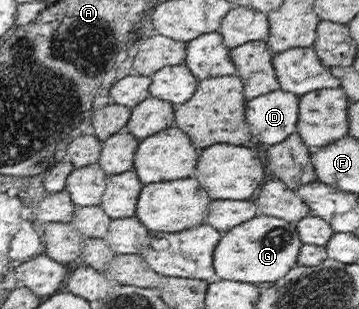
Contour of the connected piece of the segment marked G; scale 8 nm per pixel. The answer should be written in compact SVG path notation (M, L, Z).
M257 214L254 218L232 227L220 237L213 252L215 279L253 285L276 282L296 266L303 242L295 224L272 215Z

